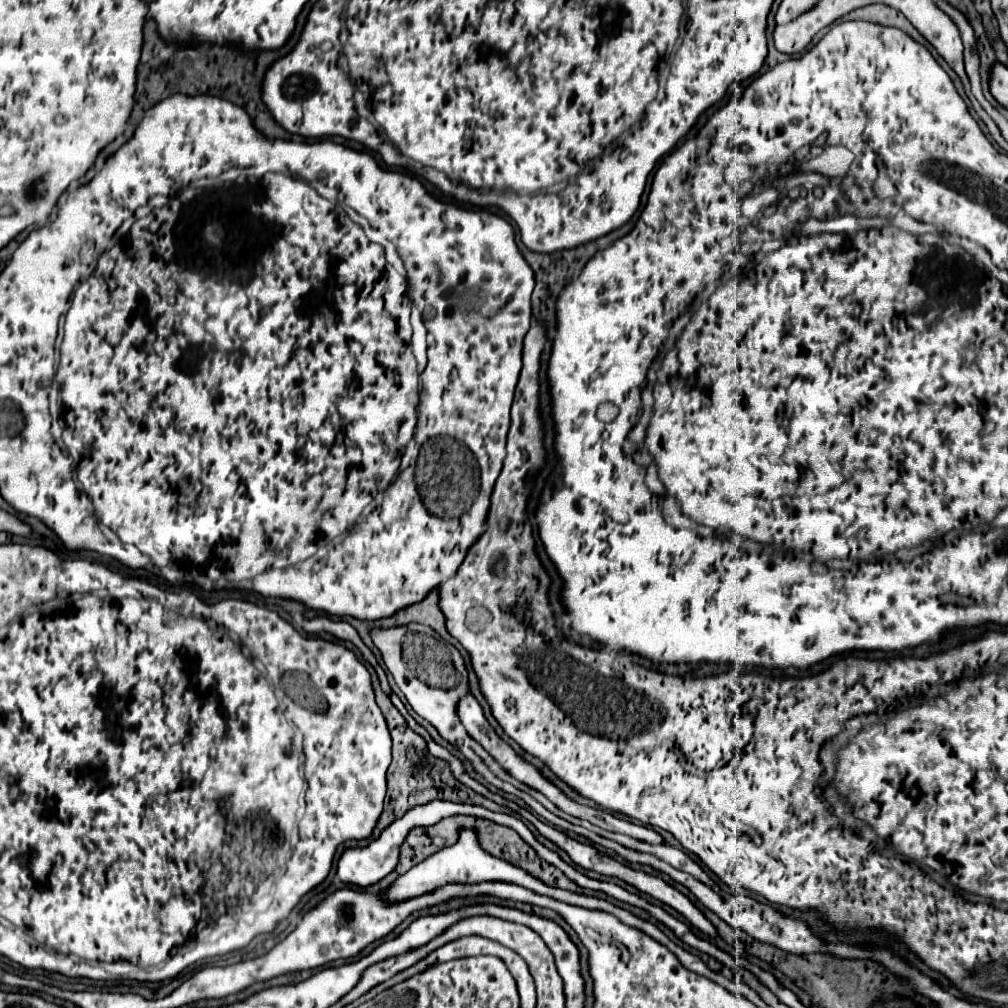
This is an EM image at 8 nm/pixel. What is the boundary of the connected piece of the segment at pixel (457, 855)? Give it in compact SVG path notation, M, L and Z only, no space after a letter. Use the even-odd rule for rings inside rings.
M464 831L464 833L460 835L460 841L458 841L456 845L446 847L446 849L442 849L440 853L434 853L432 857L424 859L420 865L412 867L408 873L400 875L400 877L388 887L388 891L384 891L382 899L392 905L392 903L400 903L400 901L406 901L406 899L420 897L420 895L424 895L424 893L432 893L432 891L436 891L440 885L448 885L448 883L472 885L472 883L484 883L484 881L504 881L504 883L524 885L526 889L532 889L534 893L540 893L540 895L548 895L548 897L552 897L552 899L556 899L556 901L564 901L564 903L570 903L570 905L580 905L580 907L584 907L584 909L608 911L608 913L612 913L616 919L620 919L624 925L630 925L630 927L634 927L634 929L638 929L638 931L644 931L644 933L648 933L654 941L658 941L658 943L662 943L664 947L668 947L668 949L682 961L682 965L684 965L686 969L690 969L690 971L694 971L694 973L698 973L698 975L702 975L702 977L707 977L718 985L722 985L722 987L724 987L724 985L732 985L732 981L728 981L728 979L722 977L720 973L710 971L696 955L692 955L692 953L684 951L682 947L678 947L676 943L672 943L656 925L634 917L630 911L626 911L626 909L622 909L622 907L616 907L616 905L612 905L612 903L608 903L608 901L604 901L604 899L596 899L596 897L588 897L588 895L576 895L576 893L564 891L564 889L548 887L548 885L544 885L540 879L528 875L524 869L520 869L520 867L516 867L516 865L512 865L512 863L508 863L508 861L502 861L502 859L496 859L496 857L488 855L488 853L482 851L482 847L478 845L474 831Z

